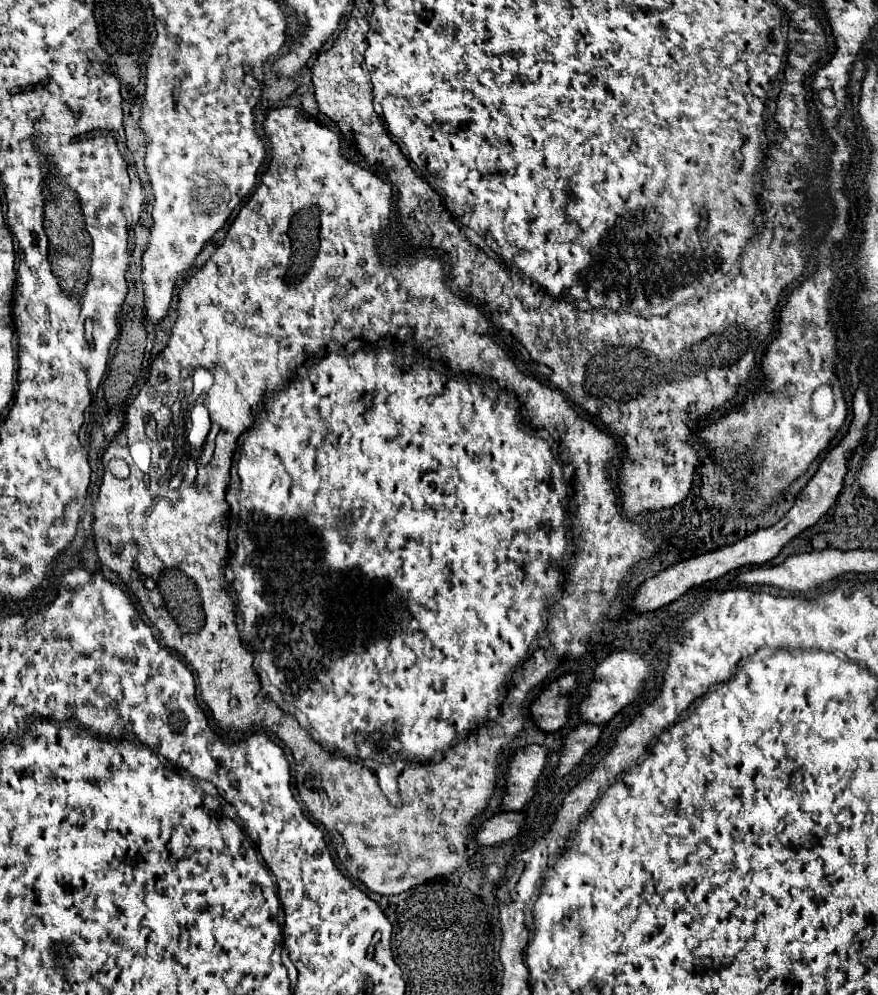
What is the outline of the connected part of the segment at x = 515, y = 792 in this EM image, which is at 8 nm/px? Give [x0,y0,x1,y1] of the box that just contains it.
[504,745,548,811]

